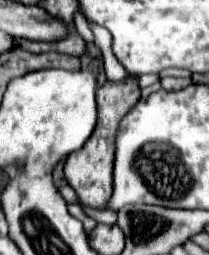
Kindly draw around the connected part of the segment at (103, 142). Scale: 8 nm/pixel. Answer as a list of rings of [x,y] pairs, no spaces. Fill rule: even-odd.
[[[127,76],[121,82],[107,80],[103,86],[97,88],[97,124],[89,140],[83,144],[83,148],[69,154],[65,162],[65,178],[71,188],[75,188],[79,202],[83,206],[91,208],[103,208],[107,204],[107,198],[113,192],[113,150],[115,150],[115,134],[121,118],[127,114],[127,110],[141,98],[139,78]]]

